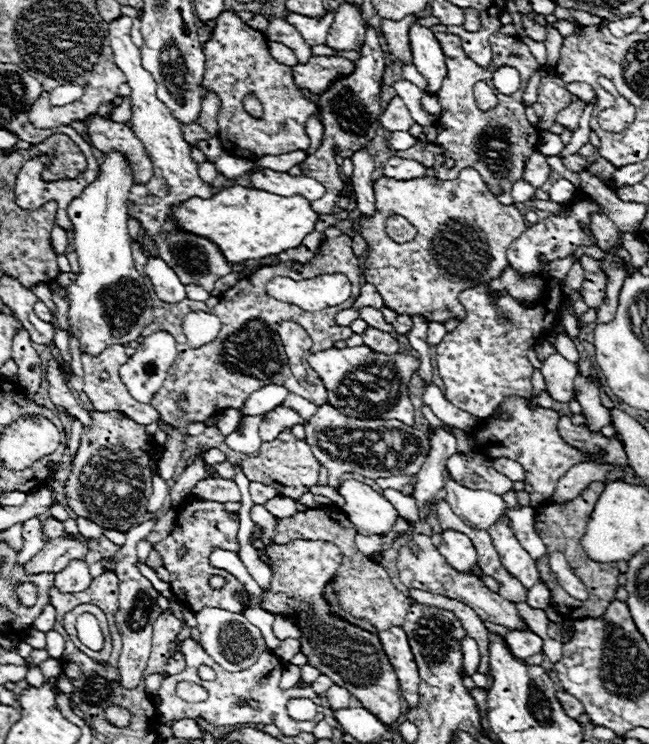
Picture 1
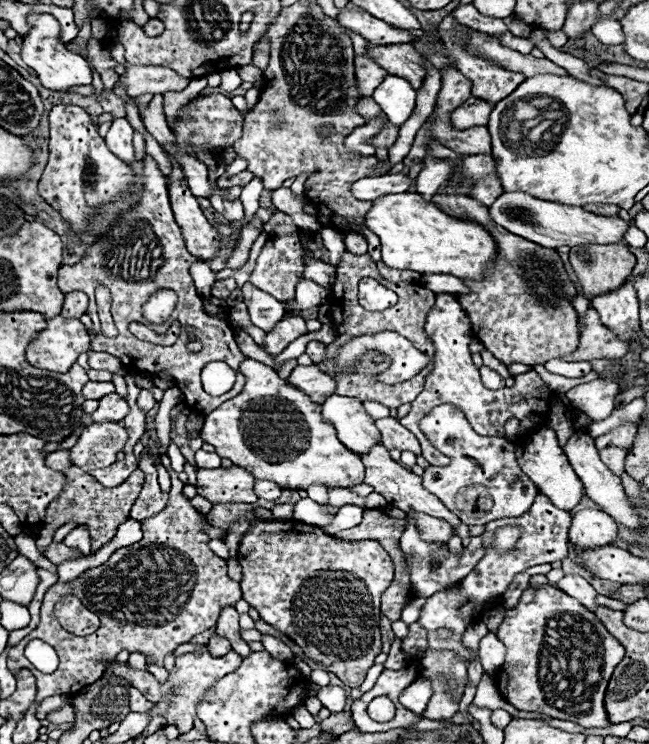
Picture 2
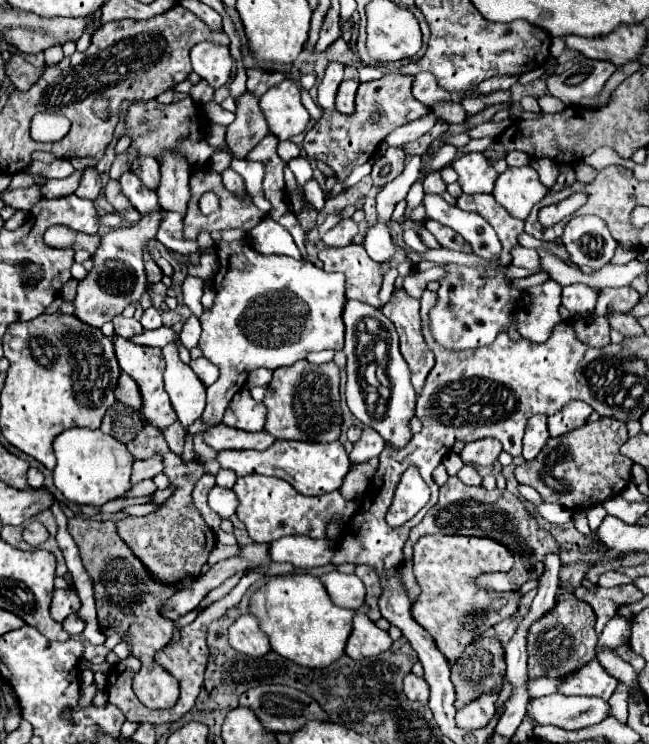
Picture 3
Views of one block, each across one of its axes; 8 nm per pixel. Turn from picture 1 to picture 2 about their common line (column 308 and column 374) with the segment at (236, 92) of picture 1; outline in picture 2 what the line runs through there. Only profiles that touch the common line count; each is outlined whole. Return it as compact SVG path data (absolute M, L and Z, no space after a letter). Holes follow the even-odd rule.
M362 98L362 100L358 102L356 110L358 110L368 122L370 122L374 116L378 116L378 112L382 112L380 106L374 102L374 98ZM388 122L386 128L382 128L382 132L372 140L372 144L374 144L376 148L386 148L386 150L388 150L388 148L392 148L392 144L396 142L396 138L398 138L398 128Z

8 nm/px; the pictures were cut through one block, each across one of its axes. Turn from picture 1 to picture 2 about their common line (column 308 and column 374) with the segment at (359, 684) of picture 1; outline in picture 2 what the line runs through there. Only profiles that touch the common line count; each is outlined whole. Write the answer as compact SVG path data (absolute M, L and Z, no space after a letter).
M216 504L208 514L212 526L228 530L238 518L250 518L250 528L240 540L238 562L242 566L242 594L250 606L256 606L262 620L288 634L304 654L322 664L328 672L334 672L346 686L358 688L376 656L382 652L380 640L380 596L394 578L394 564L388 552L376 540L348 542L324 534L318 526L296 522L296 520L258 520L250 504Z

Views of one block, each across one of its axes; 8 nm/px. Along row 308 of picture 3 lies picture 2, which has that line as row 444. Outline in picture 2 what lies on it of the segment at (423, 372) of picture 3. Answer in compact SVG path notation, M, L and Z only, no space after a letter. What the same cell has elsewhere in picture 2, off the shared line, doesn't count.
M386 416L386 418L376 420L376 424L378 424L380 432L382 432L382 446L384 446L386 450L414 452L416 456L422 454L416 436L414 436L410 430L406 430L396 418Z

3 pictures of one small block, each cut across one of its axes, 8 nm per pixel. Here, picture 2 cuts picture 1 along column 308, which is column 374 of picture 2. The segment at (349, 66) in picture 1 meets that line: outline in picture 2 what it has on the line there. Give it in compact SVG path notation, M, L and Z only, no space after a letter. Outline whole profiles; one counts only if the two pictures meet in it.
M356 54L354 66L356 66L356 82L364 96L372 96L374 90L388 76L388 72L384 68L380 68L372 58L362 56L362 54Z

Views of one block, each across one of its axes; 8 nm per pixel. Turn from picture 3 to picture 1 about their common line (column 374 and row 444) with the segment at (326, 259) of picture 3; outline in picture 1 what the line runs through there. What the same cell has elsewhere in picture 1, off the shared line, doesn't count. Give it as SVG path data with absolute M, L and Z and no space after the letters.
M282 432L274 442L262 442L258 456L248 457L240 463L244 474L249 481L262 482L270 486L284 486L290 490L278 490L282 496L288 496L292 500L298 500L302 494L306 494L312 486L318 484L318 460L312 456L312 450L306 442L296 442L292 438L292 432Z

